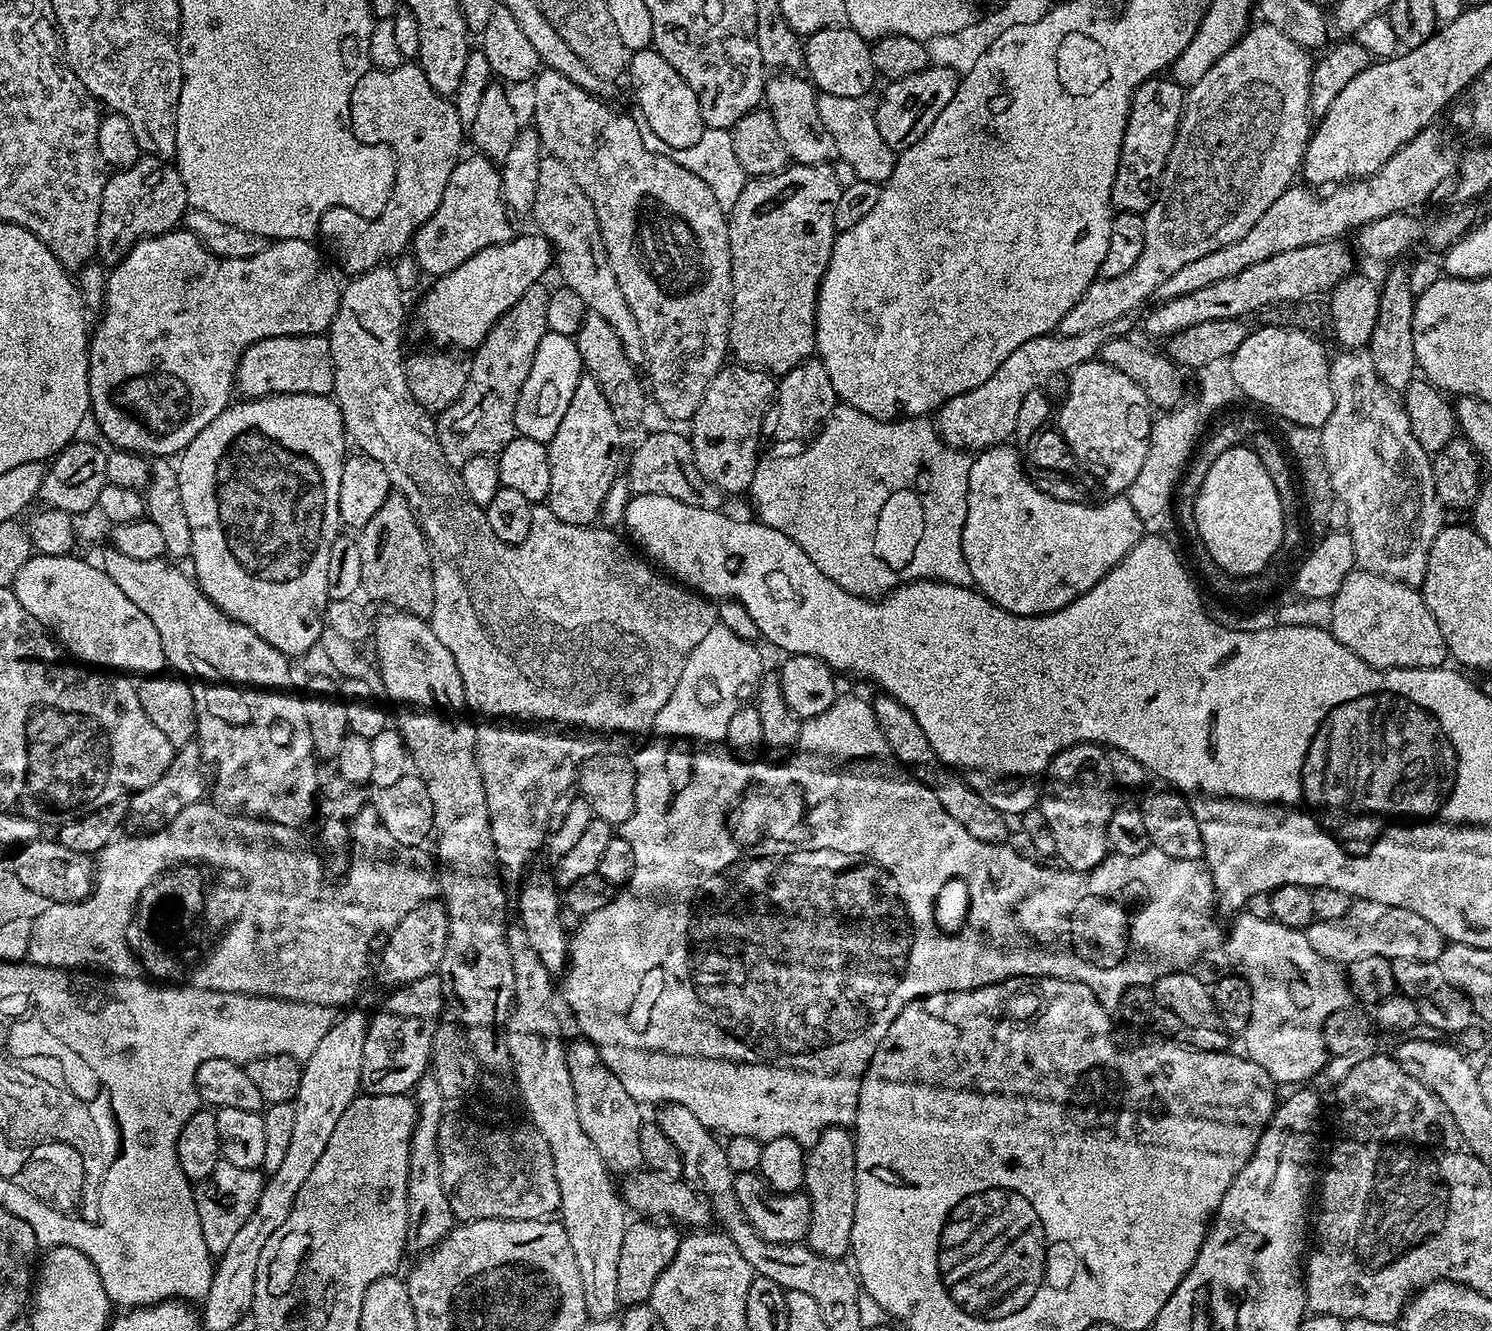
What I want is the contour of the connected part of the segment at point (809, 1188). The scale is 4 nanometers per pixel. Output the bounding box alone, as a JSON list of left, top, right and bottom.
[803,1127,856,1260]

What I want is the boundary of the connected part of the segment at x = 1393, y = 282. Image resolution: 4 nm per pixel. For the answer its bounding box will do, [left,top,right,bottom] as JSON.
[1366,262,1418,394]

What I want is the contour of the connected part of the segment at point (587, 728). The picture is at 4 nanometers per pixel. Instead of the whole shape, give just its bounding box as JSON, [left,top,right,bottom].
[327,266,718,886]

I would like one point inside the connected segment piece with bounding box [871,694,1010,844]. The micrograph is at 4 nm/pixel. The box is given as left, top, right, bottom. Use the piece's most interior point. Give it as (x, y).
(908, 743)

